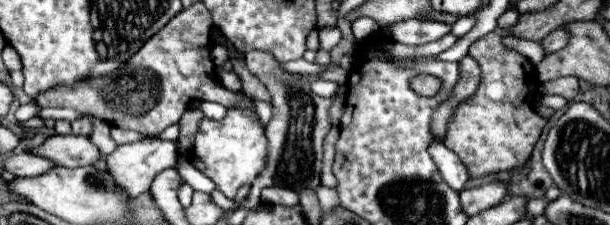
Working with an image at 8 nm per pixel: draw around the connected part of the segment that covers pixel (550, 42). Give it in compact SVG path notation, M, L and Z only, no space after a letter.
M557 28L557 30L553 30L551 34L547 34L545 40L541 40L541 46L543 46L543 50L545 50L547 54L551 54L551 52L561 50L561 48L567 44L567 38L569 38L569 36L567 36L561 28Z

